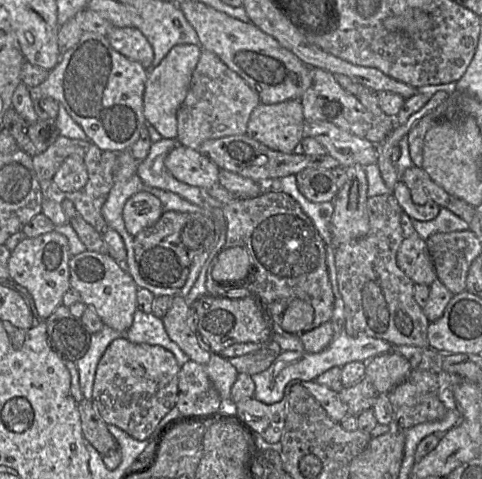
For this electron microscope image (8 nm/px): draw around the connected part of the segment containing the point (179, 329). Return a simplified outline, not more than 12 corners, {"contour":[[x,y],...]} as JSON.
{"contour":[[175,296],[162,321],[169,338],[190,360],[211,354],[195,336],[192,306]]}

